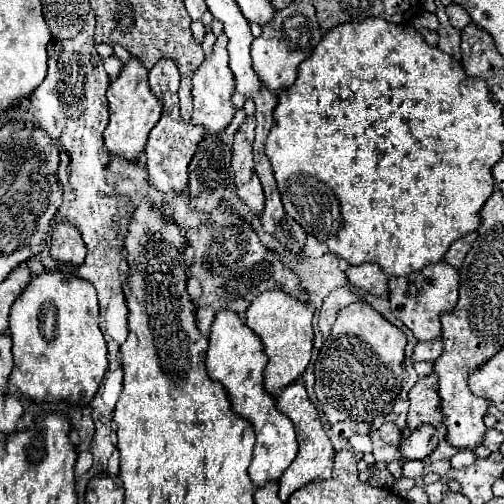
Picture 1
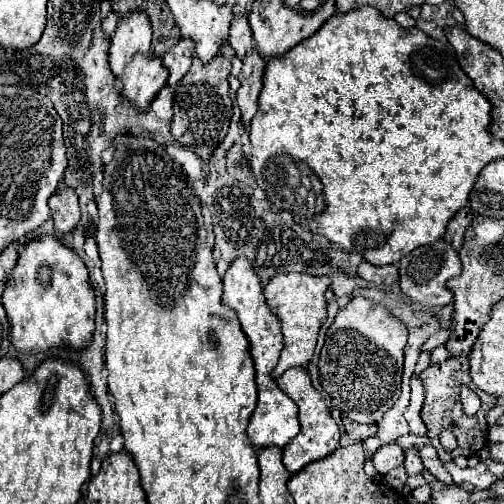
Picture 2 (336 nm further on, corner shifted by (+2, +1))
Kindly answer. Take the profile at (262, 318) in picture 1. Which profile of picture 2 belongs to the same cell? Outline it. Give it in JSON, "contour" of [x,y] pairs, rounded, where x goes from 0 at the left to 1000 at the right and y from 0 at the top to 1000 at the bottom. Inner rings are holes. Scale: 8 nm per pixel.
{"contour":[[[550,544],[542,548],[526,567],[526,591],[542,623],[558,635],[562,667],[565,667],[565,690],[558,694],[558,714],[550,718],[546,734],[538,738],[542,750],[554,750],[569,730],[601,726],[621,710],[625,679],[637,643],[649,631],[649,599],[645,579],[657,563],[653,548],[613,548],[613,544]]]}

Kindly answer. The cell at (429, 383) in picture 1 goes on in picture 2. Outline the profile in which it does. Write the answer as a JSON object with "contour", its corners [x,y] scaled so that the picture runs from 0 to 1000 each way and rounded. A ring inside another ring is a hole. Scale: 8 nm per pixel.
{"contour":[[[895,706],[891,714],[871,718],[871,722],[859,722],[843,738],[835,738],[835,754],[839,754],[839,766],[843,766],[843,802],[839,802],[839,813],[835,813],[835,829],[839,829],[843,845],[847,845],[847,863],[855,873],[855,881],[859,885],[873,885],[871,865],[881,853],[895,853],[907,865],[907,877],[911,877],[907,893],[899,893],[899,897],[867,893],[871,913],[875,917],[895,917],[899,905],[927,905],[931,909],[931,905],[950,901],[950,893],[966,877],[966,849],[970,845],[962,837],[962,825],[986,802],[986,790],[948,772],[935,758],[935,746],[931,746],[931,714],[923,706]],[[919,762],[927,762],[954,790],[950,825],[927,825],[919,817],[915,786],[911,786],[911,774],[915,774]]]}

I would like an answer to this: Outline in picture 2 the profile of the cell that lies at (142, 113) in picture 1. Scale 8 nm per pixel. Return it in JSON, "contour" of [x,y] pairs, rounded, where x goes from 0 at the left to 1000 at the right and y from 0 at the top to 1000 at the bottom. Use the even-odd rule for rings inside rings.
{"contour":[[[280,20],[252,24],[240,32],[232,60],[220,71],[216,127],[224,147],[244,163],[244,190],[280,222],[292,218],[292,210],[304,202],[323,167],[331,167],[335,143],[323,131],[319,115],[300,103],[300,44]]]}

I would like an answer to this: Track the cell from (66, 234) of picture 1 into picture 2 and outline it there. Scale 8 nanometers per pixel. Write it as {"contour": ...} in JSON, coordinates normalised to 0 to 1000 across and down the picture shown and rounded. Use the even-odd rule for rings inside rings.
{"contour":[[[133,369],[97,393],[97,413],[101,413],[101,433],[109,440],[109,456],[117,464],[141,460],[161,433],[153,385],[149,385],[149,377],[141,377]]]}

